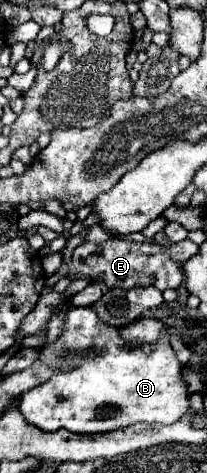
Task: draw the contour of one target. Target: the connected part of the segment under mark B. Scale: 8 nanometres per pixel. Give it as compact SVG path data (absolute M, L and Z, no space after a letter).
M72 308L66 316L62 336L54 344L46 346L40 352L40 358L58 358L60 354L66 354L66 350L84 354L92 346L96 350L100 350L100 358L94 358L94 360L90 358L74 370L58 372L46 384L36 386L34 390L28 390L22 394L20 412L28 424L34 424L46 432L56 432L60 428L66 428L66 430L78 432L78 434L104 434L104 432L122 430L122 428L134 426L134 424L174 424L186 412L190 412L188 384L184 382L182 364L178 362L168 338L160 338L156 344L152 342L152 344L142 344L138 348L126 350L118 338L118 330L104 324L96 316L96 312L90 308Z

